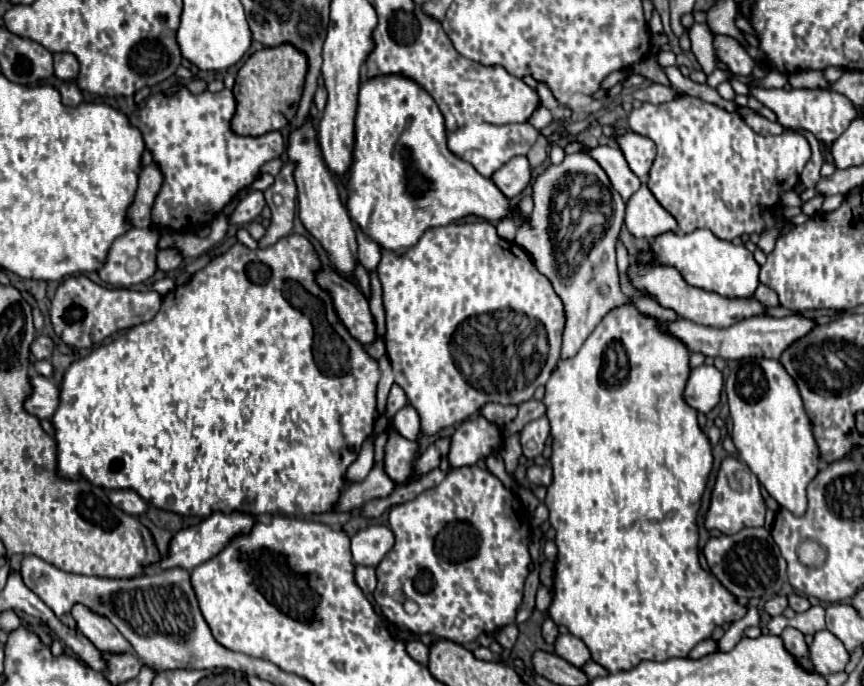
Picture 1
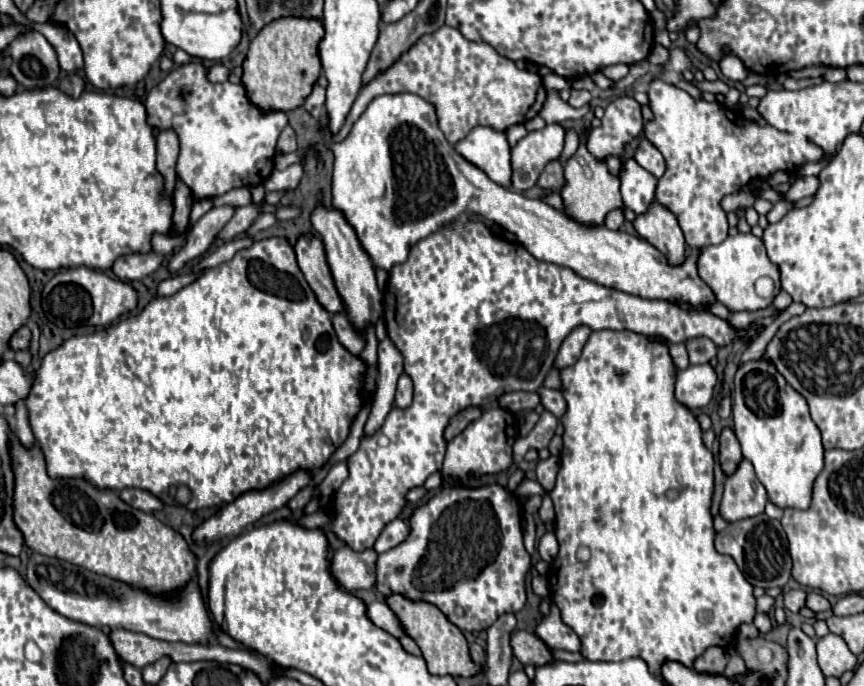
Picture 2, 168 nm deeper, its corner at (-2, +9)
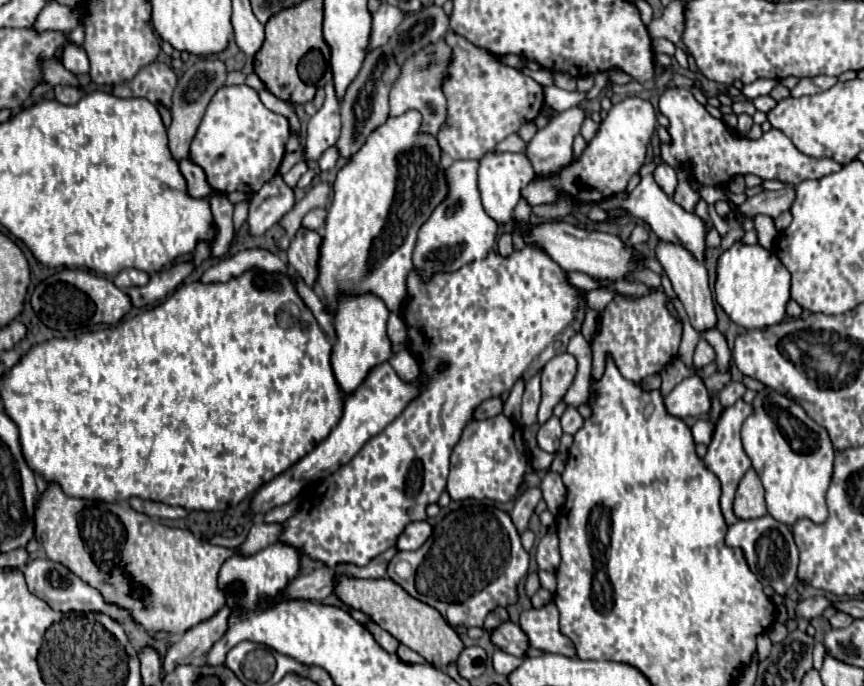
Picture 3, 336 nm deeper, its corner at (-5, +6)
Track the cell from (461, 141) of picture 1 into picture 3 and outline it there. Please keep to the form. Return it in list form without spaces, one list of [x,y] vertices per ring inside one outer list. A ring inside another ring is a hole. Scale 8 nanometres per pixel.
[[[488,151],[484,155],[478,167],[478,189],[482,195],[482,203],[486,213],[496,221],[496,223],[510,223],[512,211],[520,199],[520,191],[536,177],[532,171],[530,161],[526,159],[524,153],[496,153]]]

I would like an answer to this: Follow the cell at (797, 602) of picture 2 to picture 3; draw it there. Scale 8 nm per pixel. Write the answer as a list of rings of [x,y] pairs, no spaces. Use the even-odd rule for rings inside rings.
[[[812,597],[812,599],[800,599],[796,603],[796,617],[798,619],[814,619],[820,617],[824,609],[830,607],[830,601],[826,597]]]

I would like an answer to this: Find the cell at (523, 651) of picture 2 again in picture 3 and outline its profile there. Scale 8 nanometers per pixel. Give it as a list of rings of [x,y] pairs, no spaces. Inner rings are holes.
[[[506,621],[502,623],[494,633],[492,633],[492,643],[510,653],[510,655],[516,655],[520,659],[526,657],[528,649],[530,649],[530,643],[528,643],[528,637],[524,635],[524,631],[520,629],[520,625],[514,625],[512,621]]]

